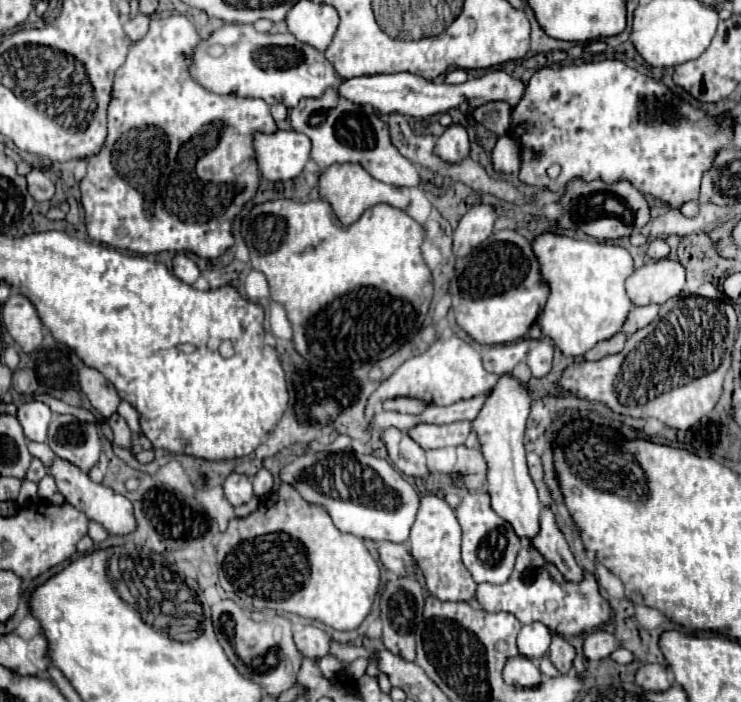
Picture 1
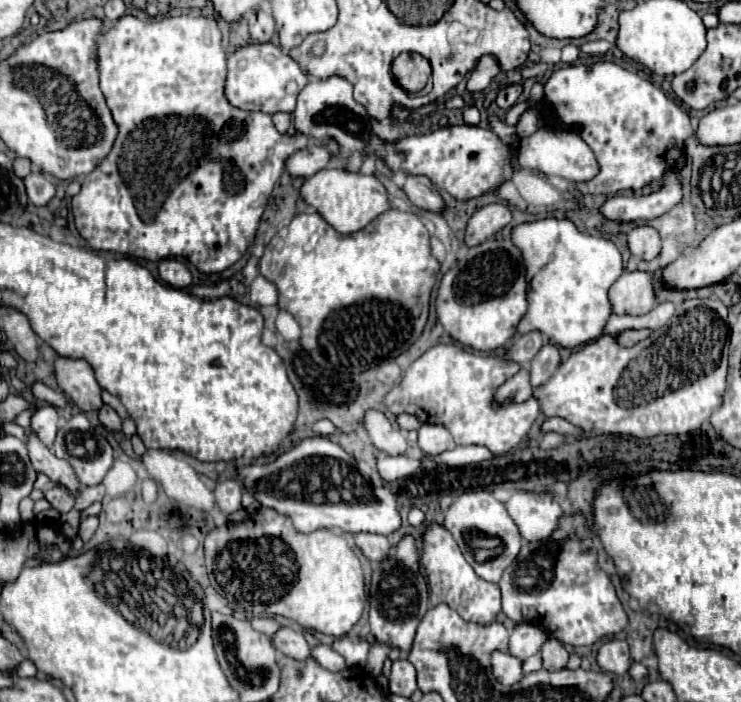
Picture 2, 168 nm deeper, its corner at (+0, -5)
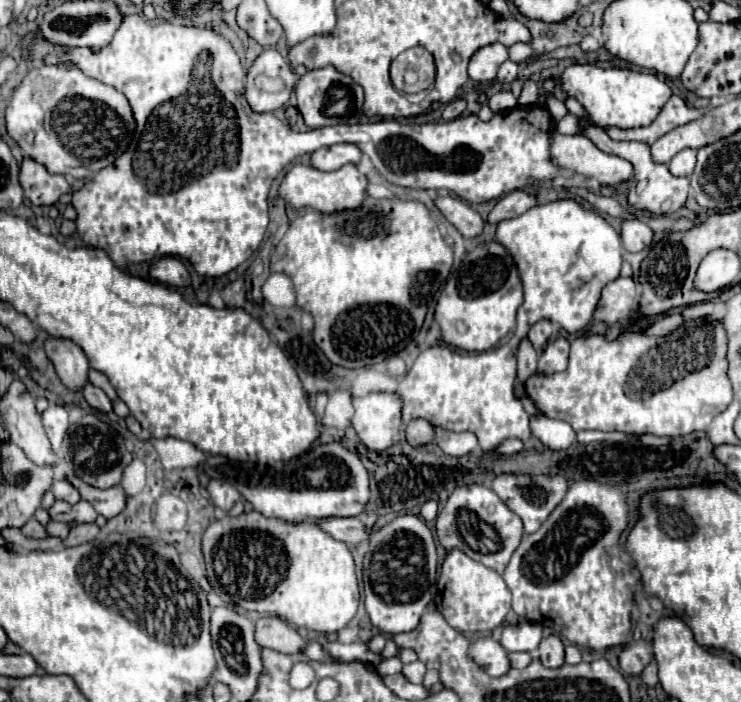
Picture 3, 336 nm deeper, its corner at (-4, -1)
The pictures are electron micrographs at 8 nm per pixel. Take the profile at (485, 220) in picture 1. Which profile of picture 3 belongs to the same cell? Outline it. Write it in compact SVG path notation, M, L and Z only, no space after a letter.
M514 190L514 192L502 196L496 202L492 212L488 214L488 222L490 224L498 224L504 218L516 218L516 216L524 214L526 210L530 210L534 204L536 204L534 196L528 196L528 194L520 192L520 190Z

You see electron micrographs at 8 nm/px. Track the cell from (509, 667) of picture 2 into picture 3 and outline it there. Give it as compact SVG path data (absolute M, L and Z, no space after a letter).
M492 636L476 638L470 646L470 656L474 658L476 664L480 664L494 678L508 674L508 670L512 668L508 660L508 652Z

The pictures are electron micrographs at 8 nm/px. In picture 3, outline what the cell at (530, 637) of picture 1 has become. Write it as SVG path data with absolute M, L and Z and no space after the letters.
M520 620L518 624L510 624L502 630L500 644L508 652L532 652L538 648L544 638L544 630L540 624L530 620Z

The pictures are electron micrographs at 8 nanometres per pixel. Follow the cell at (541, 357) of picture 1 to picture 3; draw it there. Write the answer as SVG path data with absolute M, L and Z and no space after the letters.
M554 338L548 342L544 352L538 358L538 374L556 374L568 366L570 344L566 338Z

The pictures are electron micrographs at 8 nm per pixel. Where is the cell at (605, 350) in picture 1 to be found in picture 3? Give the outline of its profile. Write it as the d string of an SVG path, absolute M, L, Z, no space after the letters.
M662 314L656 322L642 328L642 334L646 334L646 336L666 336L672 330L676 330L682 322L684 322L682 314Z

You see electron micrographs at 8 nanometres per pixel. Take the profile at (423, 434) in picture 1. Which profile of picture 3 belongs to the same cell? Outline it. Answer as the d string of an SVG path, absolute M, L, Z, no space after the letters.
M434 428L434 442L442 452L448 452L450 456L464 456L478 448L478 440L470 432L448 432L444 428Z

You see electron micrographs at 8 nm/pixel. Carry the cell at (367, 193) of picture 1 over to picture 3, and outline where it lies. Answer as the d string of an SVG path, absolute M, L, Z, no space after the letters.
M296 164L282 180L280 184L280 196L294 208L314 208L324 214L332 212L342 212L342 210L352 210L360 208L364 202L364 196L368 194L368 180L364 174L358 172L354 164L344 164L342 168L334 172L320 172L308 164Z

